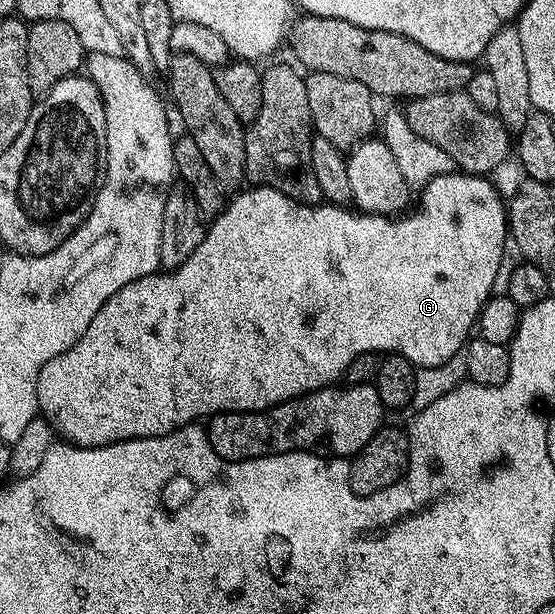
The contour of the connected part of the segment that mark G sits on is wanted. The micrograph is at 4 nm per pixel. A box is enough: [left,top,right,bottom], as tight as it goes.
[36,173,508,447]

